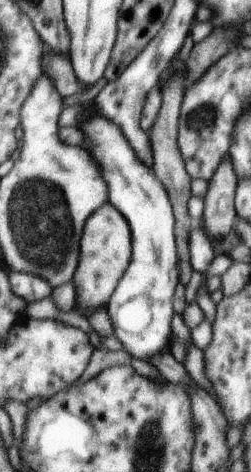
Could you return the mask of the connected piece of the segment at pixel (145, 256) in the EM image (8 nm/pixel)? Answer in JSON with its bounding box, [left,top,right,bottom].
[80,116,179,362]

